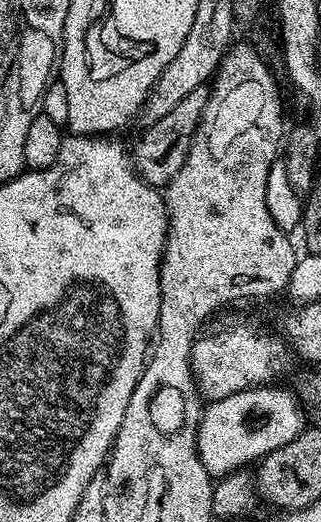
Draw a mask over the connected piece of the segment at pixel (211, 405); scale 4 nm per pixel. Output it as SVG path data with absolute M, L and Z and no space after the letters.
M276 385L255 386L233 393L224 400L208 402L199 420L195 448L205 469L213 477L226 477L265 458L273 449L289 445L305 430L305 411L294 390Z

